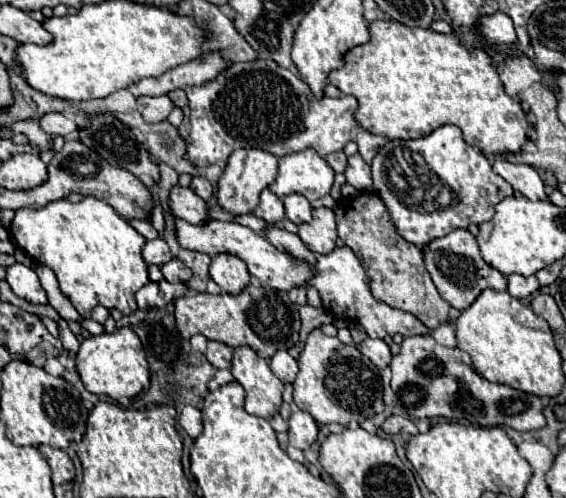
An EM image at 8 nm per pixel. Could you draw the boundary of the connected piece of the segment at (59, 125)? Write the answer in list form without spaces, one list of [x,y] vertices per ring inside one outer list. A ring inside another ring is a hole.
[[[48,113],[48,115],[42,115],[38,119],[38,125],[50,133],[50,135],[68,135],[68,133],[76,133],[76,123],[72,119],[66,119],[64,115],[60,113]]]

